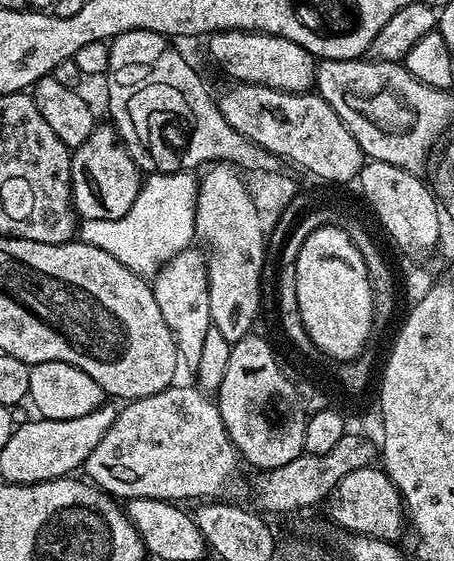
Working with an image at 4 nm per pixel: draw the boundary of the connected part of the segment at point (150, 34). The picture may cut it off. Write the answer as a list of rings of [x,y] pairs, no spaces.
[[[127,31],[114,37],[109,45],[109,113],[111,124],[117,130],[121,141],[133,157],[133,162],[142,174],[154,172],[153,149],[161,145],[161,136],[165,129],[178,125],[186,133],[185,146],[181,149],[180,168],[185,171],[197,171],[214,163],[226,163],[245,173],[253,171],[275,171],[283,169],[283,162],[271,151],[259,147],[251,139],[247,139],[223,119],[223,111],[215,100],[214,94],[209,94],[205,81],[193,70],[193,65],[176,49],[174,42],[155,31]]]

